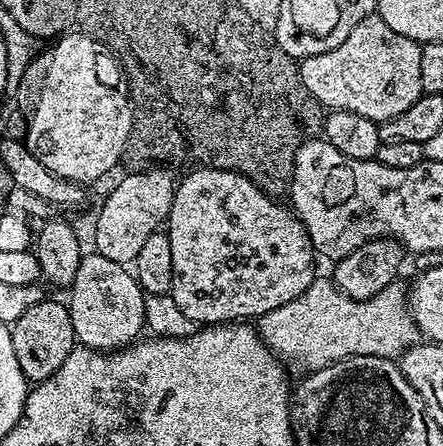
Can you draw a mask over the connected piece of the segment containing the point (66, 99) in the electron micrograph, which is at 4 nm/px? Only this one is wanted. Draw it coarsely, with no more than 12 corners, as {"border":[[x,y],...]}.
{"border":[[60,35],[17,91],[41,166],[91,186],[124,159],[128,97]]}

